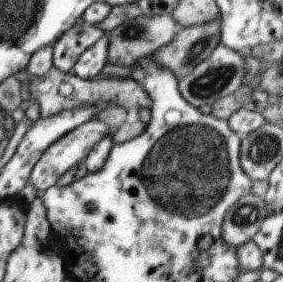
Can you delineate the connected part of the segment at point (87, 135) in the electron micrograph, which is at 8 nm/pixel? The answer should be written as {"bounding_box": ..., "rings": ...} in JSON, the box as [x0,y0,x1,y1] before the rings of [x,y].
{"bounding_box":[29,119,112,195],"rings":[[[90,119],[90,121],[75,127],[70,133],[64,134],[58,141],[51,143],[34,164],[29,177],[29,182],[37,189],[37,193],[40,195],[49,187],[56,186],[58,178],[71,167],[82,163],[96,142],[100,141],[106,134],[112,134],[112,131],[110,132],[110,129],[103,122]]]}

